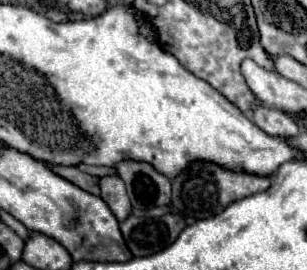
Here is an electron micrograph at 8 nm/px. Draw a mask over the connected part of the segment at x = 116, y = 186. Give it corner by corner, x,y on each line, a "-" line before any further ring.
107,176
107,178
101,178
99,186
101,186
101,198
113,210
117,220
119,222
125,220
131,214
131,204
129,204
127,192
125,192
123,180
119,176

